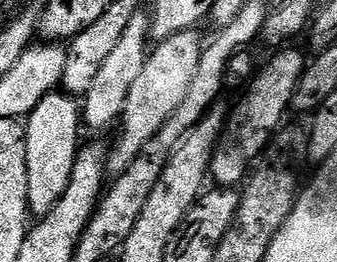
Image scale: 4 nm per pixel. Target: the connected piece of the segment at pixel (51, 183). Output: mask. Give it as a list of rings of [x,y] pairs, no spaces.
[[[55,90],[40,98],[36,110],[25,117],[26,161],[28,162],[28,208],[35,217],[41,218],[50,212],[52,206],[60,200],[64,190],[68,190],[68,182],[72,178],[72,166],[76,162],[76,154],[80,147],[78,140],[78,124],[80,128],[80,104],[75,97],[62,90]]]

